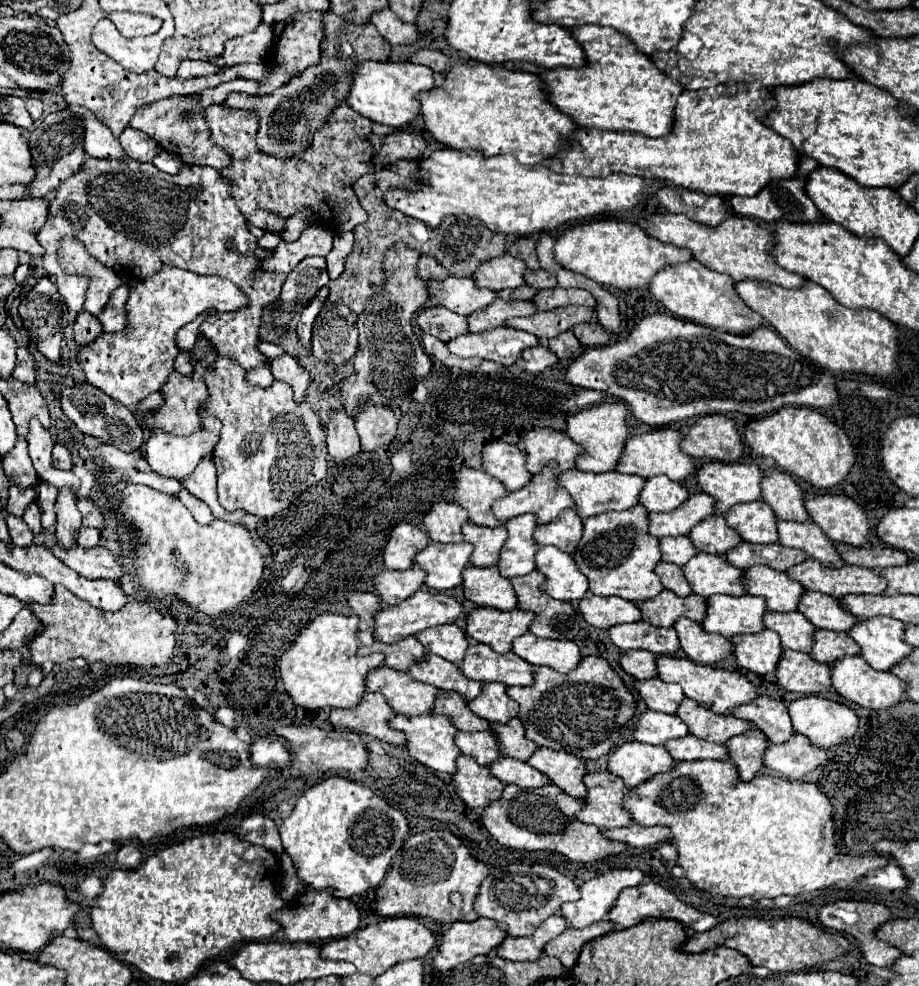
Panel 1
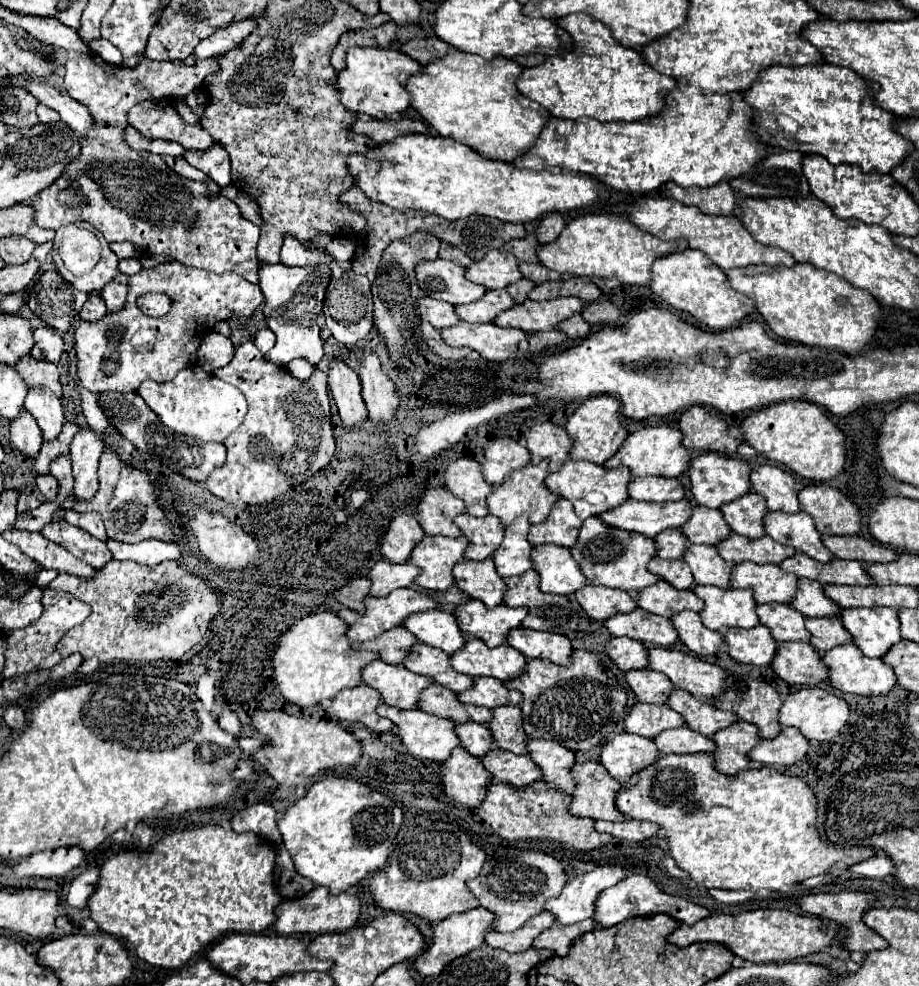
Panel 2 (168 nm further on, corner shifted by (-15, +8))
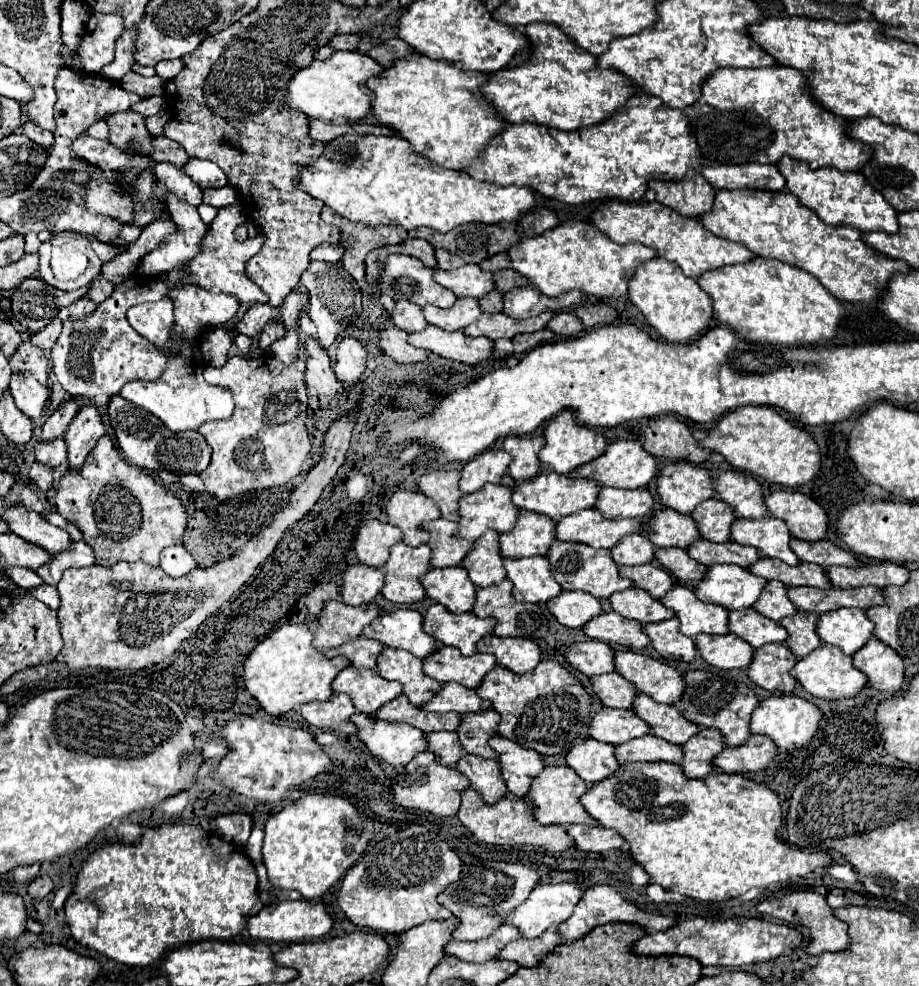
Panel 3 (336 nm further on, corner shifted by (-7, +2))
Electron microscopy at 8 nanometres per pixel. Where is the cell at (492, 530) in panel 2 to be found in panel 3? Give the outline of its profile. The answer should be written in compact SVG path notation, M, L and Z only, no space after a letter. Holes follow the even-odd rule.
M447 519L423 523L423 529L429 533L427 545L431 547L431 559L429 561L433 567L455 567L455 565L459 565L459 561L465 557L467 549L471 549L471 545L473 545L473 541L453 537L455 523L447 521Z

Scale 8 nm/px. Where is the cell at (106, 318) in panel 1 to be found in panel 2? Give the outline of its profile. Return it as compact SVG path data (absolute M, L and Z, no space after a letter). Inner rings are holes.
M119 275L119 279L113 279L103 289L103 295L101 295L107 305L107 311L121 311L127 301L127 291L129 291L129 277L127 275Z

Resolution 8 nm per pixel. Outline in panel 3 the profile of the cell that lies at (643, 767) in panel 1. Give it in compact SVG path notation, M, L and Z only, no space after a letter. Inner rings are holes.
M583 741L573 745L565 753L565 765L571 767L585 783L597 783L603 777L609 777L619 761L615 761L615 747L603 745L601 741Z

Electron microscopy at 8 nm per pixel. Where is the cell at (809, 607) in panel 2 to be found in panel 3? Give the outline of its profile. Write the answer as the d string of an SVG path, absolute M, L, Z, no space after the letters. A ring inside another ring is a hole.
M767 581L761 591L761 597L753 603L753 609L773 621L791 617L791 613L797 611L791 601L787 601L787 587L781 581Z

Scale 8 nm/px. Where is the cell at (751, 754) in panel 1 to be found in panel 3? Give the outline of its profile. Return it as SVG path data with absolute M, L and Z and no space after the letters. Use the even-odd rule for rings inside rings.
M699 729L687 741L681 745L683 759L679 763L681 771L689 779L701 779L713 771L713 757L723 749L723 739L717 729Z

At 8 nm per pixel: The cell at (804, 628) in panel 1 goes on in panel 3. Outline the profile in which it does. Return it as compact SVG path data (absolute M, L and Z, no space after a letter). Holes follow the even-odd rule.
M753 609L731 611L729 613L729 633L741 637L751 647L761 647L765 643L787 639L787 631L779 623L759 613L753 613Z

